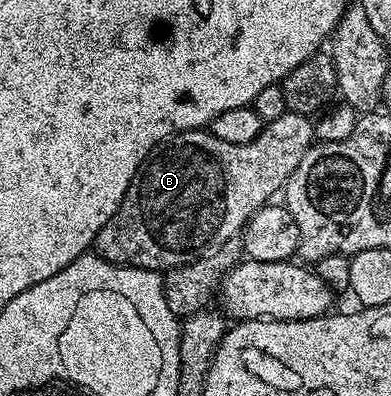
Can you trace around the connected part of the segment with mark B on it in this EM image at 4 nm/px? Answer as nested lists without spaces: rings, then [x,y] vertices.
[[[286,111],[278,118],[267,121],[258,136],[245,144],[226,142],[222,138],[212,135],[211,131],[208,130],[175,132],[174,135],[166,137],[165,140],[161,140],[160,143],[153,146],[148,159],[136,171],[136,176],[130,182],[130,186],[126,190],[126,194],[122,198],[118,210],[110,218],[110,222],[106,222],[106,226],[102,226],[102,230],[98,230],[94,245],[95,255],[101,256],[104,260],[109,260],[112,264],[125,264],[127,268],[148,268],[152,272],[160,272],[169,268],[177,268],[180,264],[188,264],[191,260],[197,260],[198,257],[205,256],[207,252],[216,251],[216,249],[222,247],[228,240],[237,239],[241,235],[244,225],[248,223],[248,219],[263,204],[269,203],[275,197],[272,195],[275,192],[277,195],[283,189],[284,185],[288,183],[290,174],[294,174],[294,170],[298,170],[298,162],[302,162],[306,150],[312,147],[314,143],[313,125],[313,121],[309,117],[298,114],[297,112]]]

